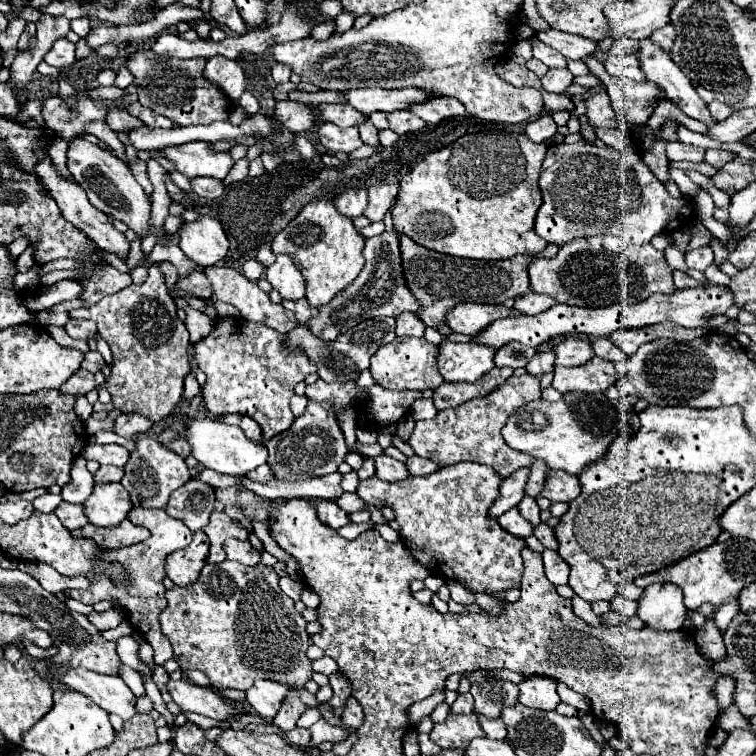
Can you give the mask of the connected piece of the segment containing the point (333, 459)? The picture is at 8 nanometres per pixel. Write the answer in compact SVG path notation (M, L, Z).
M309 400L307 410L303 412L303 416L295 418L289 430L273 436L269 442L265 442L265 446L269 450L267 464L271 466L273 476L277 480L289 482L337 472L337 466L345 460L347 454L345 438L337 424L333 406L329 402L313 402L313 400Z

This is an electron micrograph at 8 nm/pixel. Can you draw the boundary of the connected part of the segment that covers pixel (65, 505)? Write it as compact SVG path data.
M61 502L55 512L53 512L61 524L67 528L67 530L75 530L75 528L81 528L87 524L85 520L85 514L83 514L83 508L81 506L75 506L75 504L69 504L69 502Z

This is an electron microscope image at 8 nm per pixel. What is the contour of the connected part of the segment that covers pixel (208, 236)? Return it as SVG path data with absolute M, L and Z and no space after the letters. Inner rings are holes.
M199 216L195 222L185 222L179 228L179 246L199 266L217 264L229 250L229 240L217 218Z

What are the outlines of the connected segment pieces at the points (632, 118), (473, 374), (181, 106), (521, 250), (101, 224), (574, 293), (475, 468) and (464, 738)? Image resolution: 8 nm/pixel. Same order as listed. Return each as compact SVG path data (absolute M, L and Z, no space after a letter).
M585 56L583 64L589 68L591 74L601 78L611 98L611 106L617 114L619 130L633 130L647 124L649 116L657 106L657 94L659 94L659 88L653 82L617 80L609 76L605 68L601 68L601 62L595 56Z
M443 340L439 346L437 366L445 382L475 382L495 366L493 352L495 348L475 342L457 344Z
M137 50L127 56L125 66L133 74L133 84L137 84L137 96L141 106L163 114L165 118L173 120L177 126L191 126L191 124L211 124L217 120L229 120L231 110L235 108L233 100L227 94L209 82L203 76L207 58L171 58L159 56L153 50Z
M501 130L467 134L453 144L427 154L425 160L421 160L399 182L401 192L391 212L395 230L429 250L473 260L507 260L517 254L533 256L541 252L547 242L537 236L533 222L541 206L537 178L545 152L547 144L533 144L529 138L525 138L525 134Z
M45 156L45 160L41 160L41 164L37 166L37 176L39 176L41 184L45 184L45 186L49 188L53 200L57 202L57 206L59 206L63 218L65 218L69 224L73 224L75 228L79 228L81 232L85 232L89 238L93 238L93 240L97 242L97 246L99 246L103 252L109 252L109 254L119 256L121 260L127 260L127 254L129 254L129 250L131 250L131 244L129 244L129 240L125 238L125 234L121 234L121 232L113 226L113 222L111 222L103 212L99 212L95 206L91 206L91 202L89 202L87 196L85 196L85 190L83 190L79 184L73 184L73 182L69 182L69 180L65 180L65 178L59 178L59 176L55 174L55 166L51 164L51 158L49 158L49 156Z
M591 236L591 238L575 238L559 248L555 258L535 258L529 266L531 290L539 294L549 294L557 302L571 306L609 306L609 304L633 304L641 302L655 292L673 292L673 268L667 264L665 254L655 250L651 244L633 246L625 244L617 236Z
M461 462L455 466L445 466L429 476L409 476L399 482L383 482L377 476L359 482L357 494L371 506L389 506L395 512L395 520L401 526L401 542L409 548L411 556L423 564L431 574L465 580L475 592L501 592L509 588L519 588L523 576L523 560L521 560L521 546L525 540L515 540L509 536L497 520L487 518L489 504L493 496L497 496L499 478L491 468L473 462Z
M449 714L445 722L435 724L431 730L431 740L441 748L461 748L465 750L475 736L485 736L477 716L473 714Z

